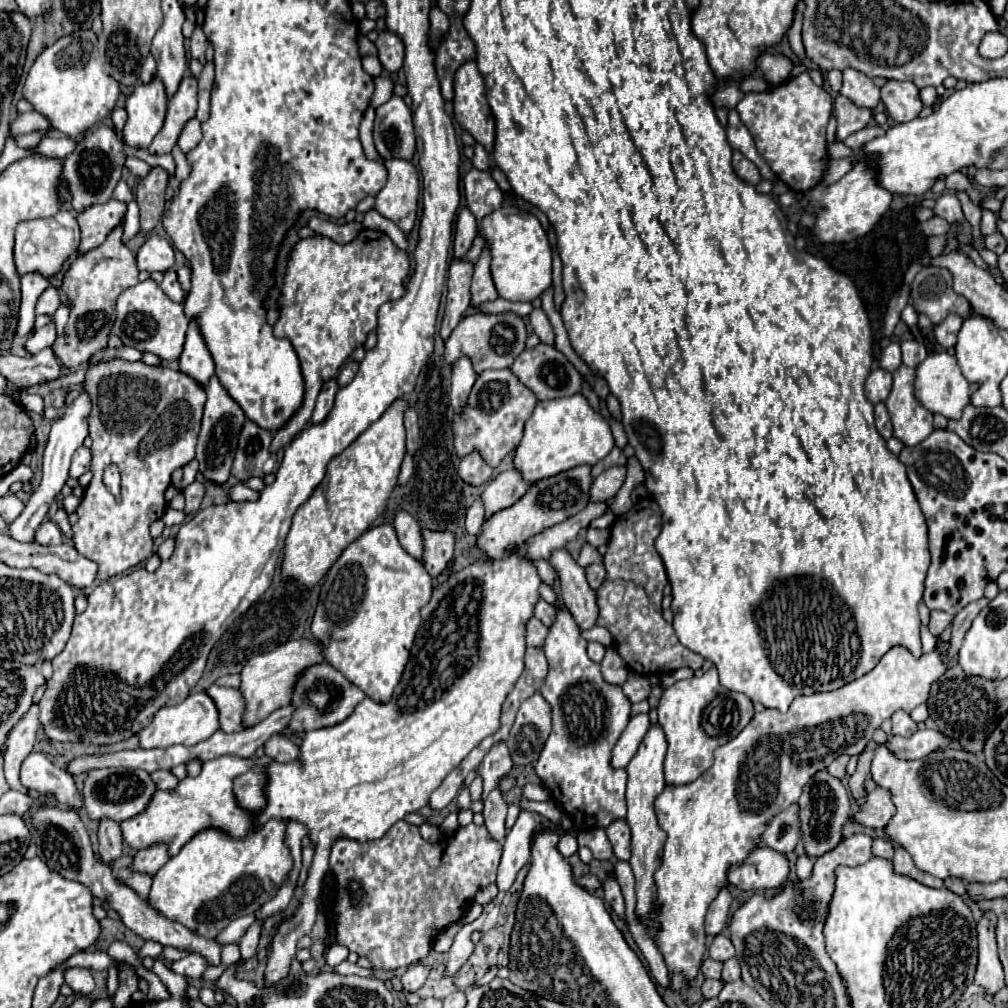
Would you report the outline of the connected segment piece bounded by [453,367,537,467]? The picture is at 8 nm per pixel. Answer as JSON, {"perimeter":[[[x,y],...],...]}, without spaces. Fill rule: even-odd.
{"perimeter":[[[489,369],[489,371],[483,371],[477,381],[475,381],[475,387],[471,391],[471,397],[469,397],[469,405],[465,409],[463,415],[455,415],[455,421],[453,421],[453,431],[455,431],[455,449],[461,457],[465,457],[467,453],[471,453],[473,449],[477,449],[481,453],[481,457],[491,465],[491,467],[497,467],[499,461],[509,455],[517,443],[521,441],[521,435],[523,435],[523,425],[525,421],[529,419],[529,415],[533,413],[537,405],[537,397],[533,395],[533,391],[529,391],[519,379],[517,375],[513,375],[513,371],[507,369]],[[487,387],[489,395],[499,395],[501,399],[501,405],[497,409],[483,409],[481,405],[481,391]]]}

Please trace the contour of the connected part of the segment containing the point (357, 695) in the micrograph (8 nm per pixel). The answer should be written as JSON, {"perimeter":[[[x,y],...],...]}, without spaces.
{"perimeter":[[[329,663],[313,665],[297,681],[297,687],[291,699],[291,703],[297,705],[297,711],[293,713],[289,729],[295,733],[301,733],[301,731],[313,731],[313,729],[337,725],[345,717],[349,717],[357,707],[357,703],[361,703],[363,699],[365,699],[365,693],[353,683],[349,683],[349,679],[345,679],[345,675],[341,675],[335,667],[331,667]]]}

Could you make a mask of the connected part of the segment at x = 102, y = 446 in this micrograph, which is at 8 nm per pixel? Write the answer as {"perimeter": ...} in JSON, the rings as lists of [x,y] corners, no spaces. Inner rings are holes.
{"perimeter":[[[111,359],[89,365],[85,373],[85,391],[91,397],[89,413],[89,435],[93,439],[93,481],[83,493],[83,501],[77,507],[79,521],[73,525],[73,543],[77,551],[99,565],[99,579],[107,581],[109,577],[121,575],[123,571],[139,565],[141,561],[153,555],[153,539],[149,535],[149,525],[165,513],[163,493],[171,485],[171,473],[179,467],[185,467],[195,459],[197,435],[201,429],[205,389],[193,377],[173,371],[165,365],[151,367],[143,361],[125,361]],[[109,465],[117,465],[121,473],[121,493],[115,497],[105,489],[103,473]]]}

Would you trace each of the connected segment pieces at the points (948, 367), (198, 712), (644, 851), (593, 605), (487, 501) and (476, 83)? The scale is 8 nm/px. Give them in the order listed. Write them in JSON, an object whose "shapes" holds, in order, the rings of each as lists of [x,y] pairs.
{"shapes":[[[[947,351],[931,353],[919,367],[917,367],[917,379],[915,379],[915,397],[923,407],[927,407],[931,413],[941,413],[947,419],[961,419],[961,411],[971,403],[971,395],[977,391],[977,383],[969,383],[959,365],[955,355],[949,355]]],[[[205,691],[191,693],[185,701],[173,707],[161,707],[155,715],[155,719],[139,733],[139,741],[143,749],[153,749],[153,747],[171,747],[171,745],[195,745],[205,739],[209,739],[215,731],[219,729],[219,715],[217,715],[217,705]]],[[[651,723],[637,753],[633,755],[633,759],[629,761],[629,765],[625,767],[629,779],[627,779],[627,825],[631,827],[631,867],[637,879],[637,915],[645,921],[647,927],[651,927],[651,921],[647,917],[647,913],[655,907],[653,899],[655,899],[655,881],[653,881],[653,873],[657,871],[659,863],[661,863],[661,849],[665,843],[665,833],[661,831],[659,823],[657,823],[657,813],[655,813],[655,799],[657,795],[661,795],[661,791],[665,789],[665,779],[663,779],[663,759],[667,753],[667,741],[665,741],[665,733],[663,727],[659,723]]],[[[557,549],[551,559],[551,567],[559,573],[561,579],[561,597],[569,613],[573,615],[575,623],[579,629],[591,629],[595,627],[595,621],[599,617],[599,607],[597,607],[597,595],[589,587],[585,579],[585,569],[579,567],[569,551]]],[[[509,469],[499,473],[497,477],[493,477],[483,493],[481,493],[481,501],[485,507],[485,519],[493,517],[497,511],[503,511],[505,507],[511,507],[513,503],[517,503],[529,489],[529,483],[525,483],[519,475],[519,471]]],[[[465,61],[453,79],[455,121],[491,153],[495,141],[495,119],[487,105],[487,89],[475,61]]]]}

